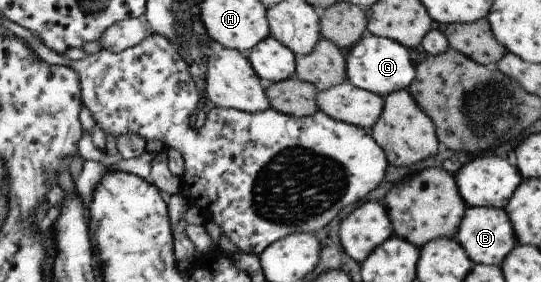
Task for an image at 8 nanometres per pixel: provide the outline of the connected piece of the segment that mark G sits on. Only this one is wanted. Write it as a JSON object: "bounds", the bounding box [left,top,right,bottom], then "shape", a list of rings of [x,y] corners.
{"bounds":[346,32,416,98],"shape":[[[371,32],[365,33],[365,37],[359,42],[365,48],[363,56],[357,57],[350,51],[346,51],[348,79],[353,82],[353,85],[372,91],[384,98],[391,92],[407,89],[416,77],[416,67],[413,67],[409,51],[405,49],[405,46],[401,47],[399,42],[376,36]]]}

